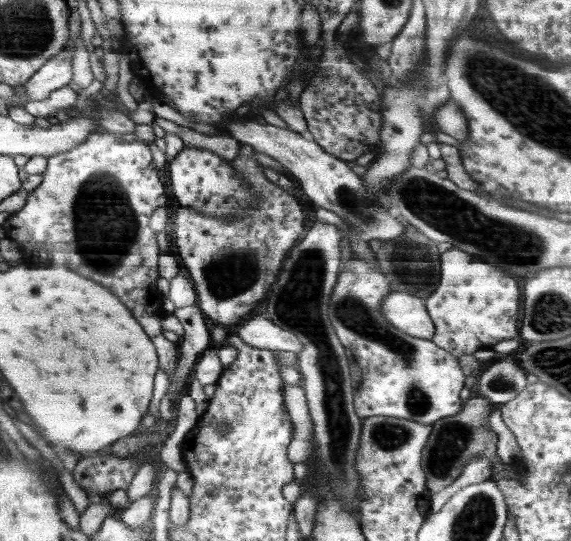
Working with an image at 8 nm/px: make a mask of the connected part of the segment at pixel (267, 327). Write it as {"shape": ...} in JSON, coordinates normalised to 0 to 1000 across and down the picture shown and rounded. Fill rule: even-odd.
{"shape":[[[443,580],[412,612],[429,634],[447,643],[524,652],[531,638],[508,612],[492,608],[468,582]]]}

